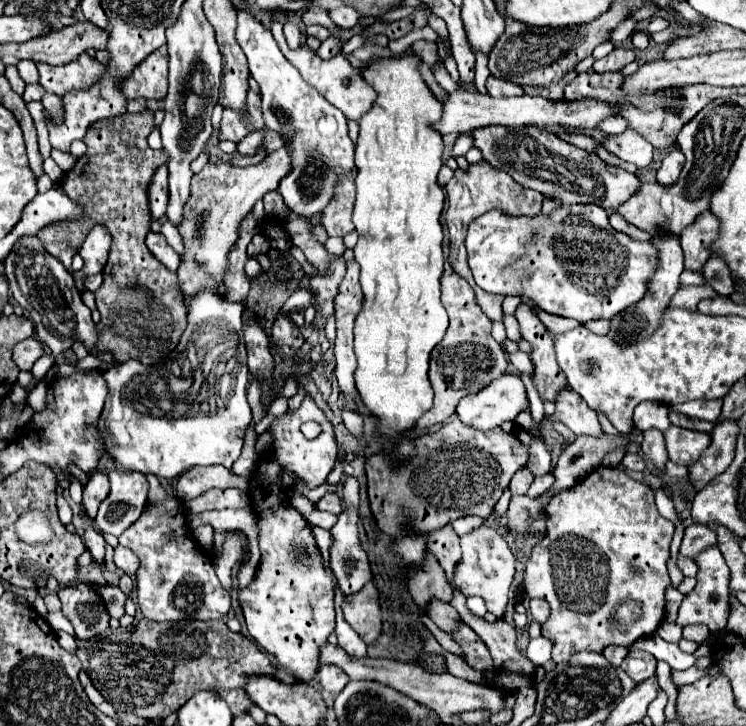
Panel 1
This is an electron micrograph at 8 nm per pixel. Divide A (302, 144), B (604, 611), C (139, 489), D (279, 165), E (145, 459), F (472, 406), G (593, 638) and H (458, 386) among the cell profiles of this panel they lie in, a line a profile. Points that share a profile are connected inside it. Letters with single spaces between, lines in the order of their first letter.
A
B G
C
D
E
F
H

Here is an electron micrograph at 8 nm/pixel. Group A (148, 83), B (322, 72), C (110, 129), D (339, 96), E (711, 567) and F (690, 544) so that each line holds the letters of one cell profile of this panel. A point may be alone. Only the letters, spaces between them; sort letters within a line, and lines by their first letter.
A
B D
C
E
F

